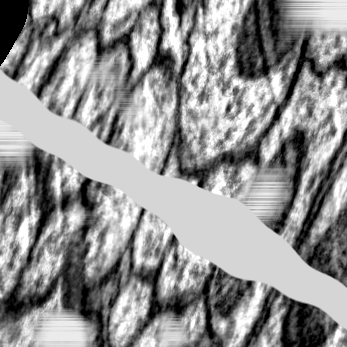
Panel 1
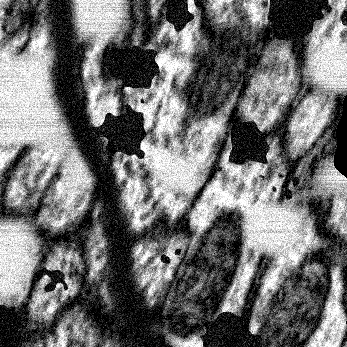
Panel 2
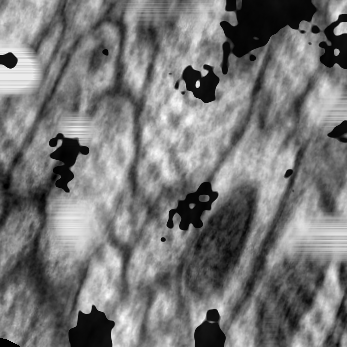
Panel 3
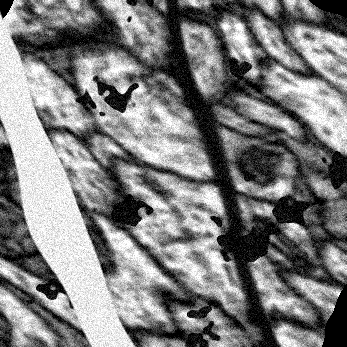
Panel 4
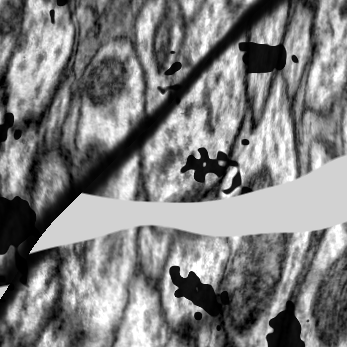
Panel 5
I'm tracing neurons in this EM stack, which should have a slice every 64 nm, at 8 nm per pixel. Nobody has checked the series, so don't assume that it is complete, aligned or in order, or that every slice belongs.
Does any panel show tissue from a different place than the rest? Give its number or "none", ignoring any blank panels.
none

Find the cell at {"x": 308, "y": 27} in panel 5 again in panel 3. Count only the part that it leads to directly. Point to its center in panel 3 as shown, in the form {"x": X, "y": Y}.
{"x": 329, "y": 92}

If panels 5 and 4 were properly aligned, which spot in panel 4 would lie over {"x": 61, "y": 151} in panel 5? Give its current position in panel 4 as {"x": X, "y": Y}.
{"x": 207, "y": 89}

